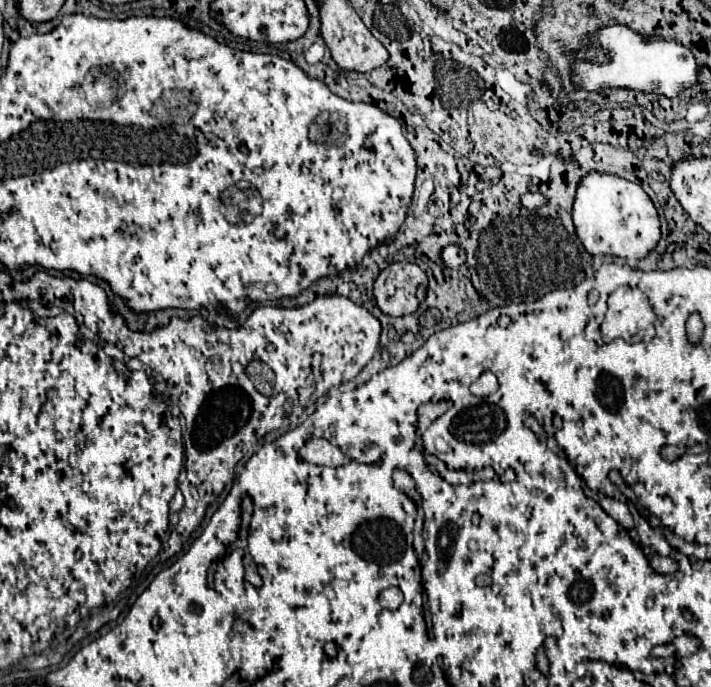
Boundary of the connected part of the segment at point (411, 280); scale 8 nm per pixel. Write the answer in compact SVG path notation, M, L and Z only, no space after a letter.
M393 263L383 269L373 287L377 307L391 315L411 315L425 301L427 275L415 263Z

